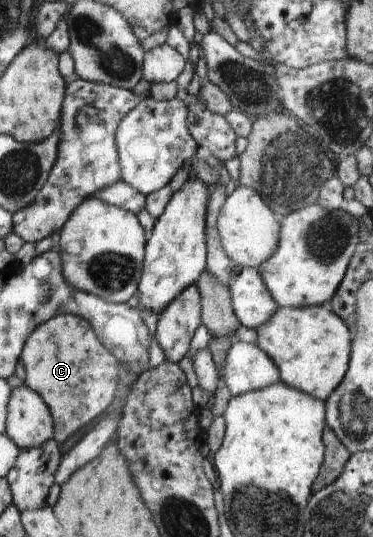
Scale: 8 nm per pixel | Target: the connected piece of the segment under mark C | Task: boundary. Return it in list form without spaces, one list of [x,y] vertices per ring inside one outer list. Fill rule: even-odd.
[[[57,313],[36,326],[25,341],[20,359],[26,370],[24,384],[41,396],[51,413],[57,443],[65,442],[114,402],[121,362],[99,342],[84,318]]]

